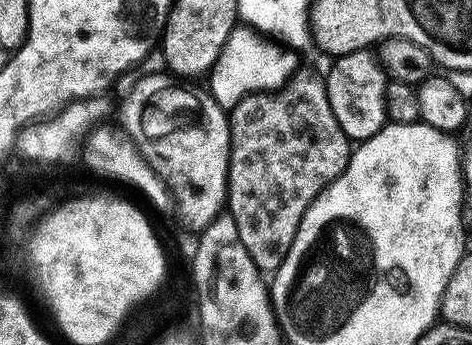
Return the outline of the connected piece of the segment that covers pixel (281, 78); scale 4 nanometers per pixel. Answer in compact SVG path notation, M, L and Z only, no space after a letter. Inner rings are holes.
M237 26L229 34L218 62L211 67L209 95L223 109L230 110L236 108L244 98L252 96L255 92L274 92L300 71L299 56L298 51L280 46L270 39L260 38L248 31L246 27Z

